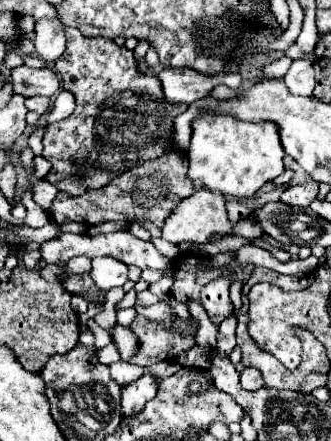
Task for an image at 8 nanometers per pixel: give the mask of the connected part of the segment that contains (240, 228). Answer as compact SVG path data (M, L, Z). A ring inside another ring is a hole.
M247 218L247 220L239 220L233 226L233 232L229 236L243 236L247 240L253 240L253 238L261 238L263 236L263 230L261 230L261 226L255 226L255 222L251 222Z

